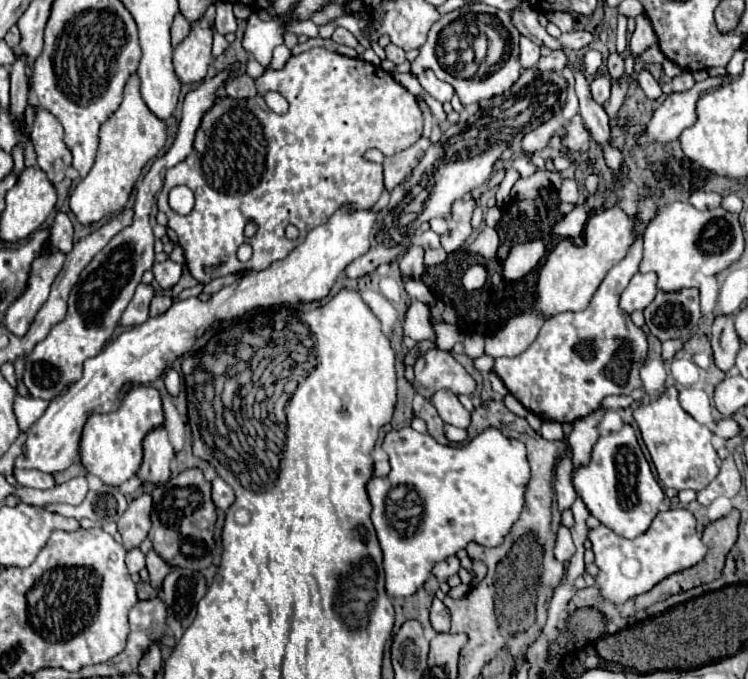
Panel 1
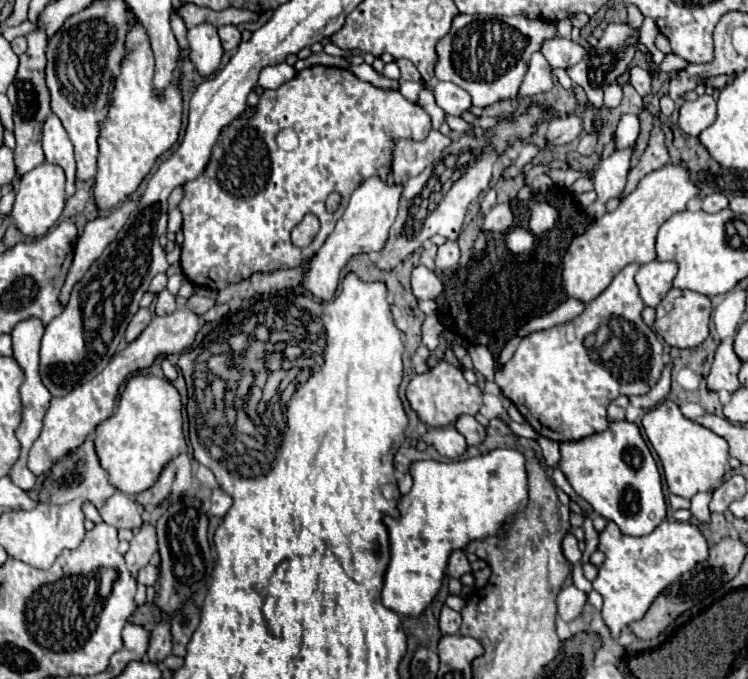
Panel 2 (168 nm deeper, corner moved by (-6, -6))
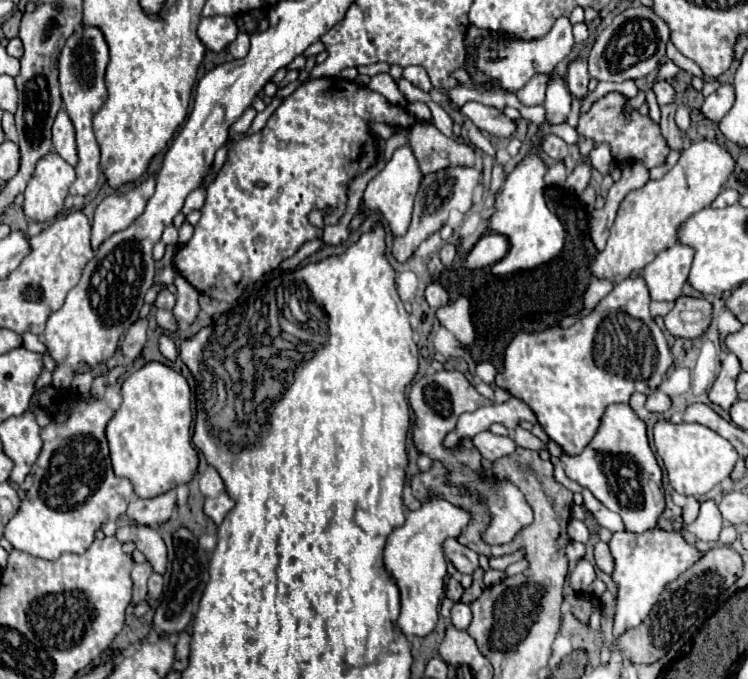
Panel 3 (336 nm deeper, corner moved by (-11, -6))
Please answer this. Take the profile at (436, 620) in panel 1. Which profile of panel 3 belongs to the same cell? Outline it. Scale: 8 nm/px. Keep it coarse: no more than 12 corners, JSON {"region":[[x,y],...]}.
{"region":[[456,602],[452,606],[452,624],[466,630],[472,620],[472,610]]}

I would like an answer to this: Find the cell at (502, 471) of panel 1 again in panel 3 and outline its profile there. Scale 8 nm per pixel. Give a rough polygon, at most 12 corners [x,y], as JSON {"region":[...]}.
{"region":[[430,494],[388,538],[406,636],[434,630],[446,538],[468,510]]}

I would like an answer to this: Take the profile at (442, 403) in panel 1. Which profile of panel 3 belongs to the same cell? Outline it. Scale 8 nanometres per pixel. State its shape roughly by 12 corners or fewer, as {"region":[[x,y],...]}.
{"region":[[488,430],[472,438],[490,466],[496,458],[514,452],[514,440]]}

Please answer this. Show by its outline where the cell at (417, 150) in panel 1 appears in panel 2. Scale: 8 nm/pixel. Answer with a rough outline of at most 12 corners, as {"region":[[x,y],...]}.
{"region":[[431,130],[421,142],[395,140],[393,178],[407,182],[451,144]]}

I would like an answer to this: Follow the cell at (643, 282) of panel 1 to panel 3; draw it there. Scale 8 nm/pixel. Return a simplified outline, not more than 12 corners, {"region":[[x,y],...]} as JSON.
{"region":[[674,244],[644,270],[650,298],[674,302],[692,264],[692,248]]}

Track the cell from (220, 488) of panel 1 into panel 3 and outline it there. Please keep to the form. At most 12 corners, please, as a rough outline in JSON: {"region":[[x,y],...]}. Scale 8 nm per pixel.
{"region":[[226,492],[206,498],[204,512],[216,524],[234,508]]}

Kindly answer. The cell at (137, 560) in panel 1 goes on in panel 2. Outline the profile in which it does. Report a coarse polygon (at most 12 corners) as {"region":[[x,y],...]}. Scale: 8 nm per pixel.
{"region":[[145,566],[139,572],[137,582],[153,586],[159,570],[155,566]]}

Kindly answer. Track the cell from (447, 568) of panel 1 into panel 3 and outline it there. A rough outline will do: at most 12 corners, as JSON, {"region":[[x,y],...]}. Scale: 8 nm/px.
{"region":[[456,538],[444,542],[444,552],[454,568],[472,574],[478,554]]}

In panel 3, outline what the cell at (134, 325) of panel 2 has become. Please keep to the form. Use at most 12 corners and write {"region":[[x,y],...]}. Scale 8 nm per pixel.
{"region":[[140,318],[126,332],[122,354],[130,360],[148,340],[148,320]]}

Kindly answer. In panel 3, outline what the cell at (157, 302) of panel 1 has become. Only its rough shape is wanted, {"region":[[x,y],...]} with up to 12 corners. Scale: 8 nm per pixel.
{"region":[[168,290],[158,294],[154,306],[172,310],[176,302]]}

